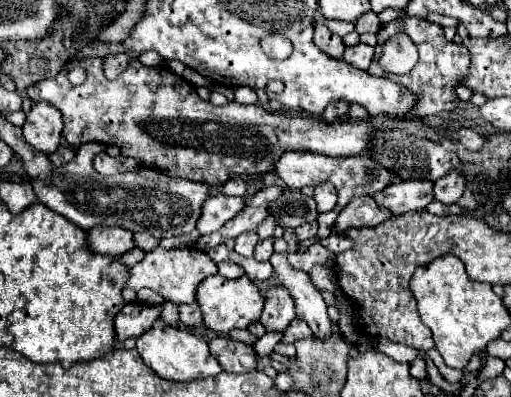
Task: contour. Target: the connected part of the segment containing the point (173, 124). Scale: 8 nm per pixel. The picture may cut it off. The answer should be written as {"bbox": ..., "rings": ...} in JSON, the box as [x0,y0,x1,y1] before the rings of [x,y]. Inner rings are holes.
{"bbox":[26,58,436,188],"rings":[[[86,58],[80,60],[80,66],[88,72],[88,78],[80,86],[72,86],[66,78],[66,72],[60,72],[56,78],[42,80],[34,86],[30,86],[26,92],[32,98],[32,102],[50,102],[54,104],[62,116],[64,116],[64,132],[62,136],[70,146],[80,146],[86,142],[100,142],[100,144],[114,144],[120,148],[122,156],[130,156],[140,160],[144,166],[154,168],[162,174],[168,174],[172,178],[188,178],[194,182],[208,184],[210,188],[222,186],[232,174],[264,174],[270,172],[270,166],[274,164],[274,158],[282,156],[286,150],[298,150],[298,152],[318,152],[326,156],[356,156],[362,152],[362,146],[366,146],[366,134],[374,126],[400,126],[408,134],[424,136],[428,140],[436,140],[436,132],[420,122],[414,120],[414,124],[408,122],[390,122],[386,118],[374,118],[370,122],[340,122],[340,124],[326,124],[324,120],[316,118],[300,118],[300,116],[286,116],[286,114],[272,114],[264,110],[258,104],[236,104],[230,102],[226,106],[214,106],[212,102],[200,100],[196,90],[178,74],[170,72],[166,66],[148,68],[142,66],[136,58],[128,62],[128,68],[116,78],[106,80],[102,72],[102,58]]]}

